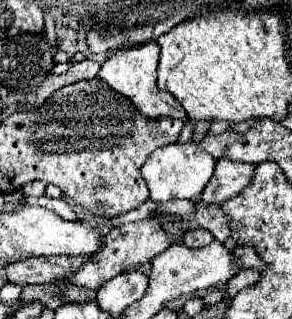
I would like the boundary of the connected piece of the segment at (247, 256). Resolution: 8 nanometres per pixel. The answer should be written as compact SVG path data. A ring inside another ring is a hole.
M237 246L233 250L233 258L241 269L253 268L259 272L263 271L266 264L257 256L255 250L248 246Z

